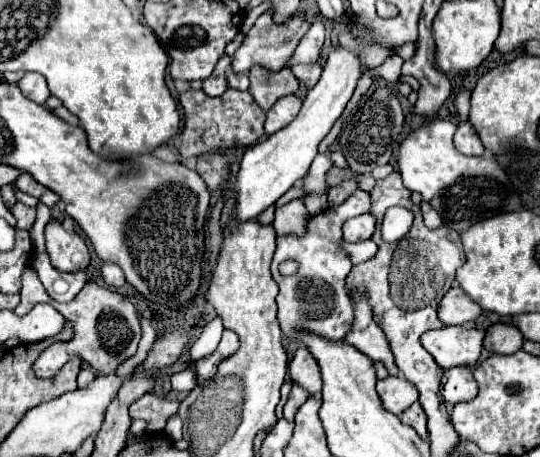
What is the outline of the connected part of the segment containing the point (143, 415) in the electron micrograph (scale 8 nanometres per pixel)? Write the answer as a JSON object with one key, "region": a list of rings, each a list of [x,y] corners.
{"region":[[[147,393],[129,407],[129,415],[131,419],[145,419],[149,423],[149,433],[157,433],[165,429],[167,419],[177,413],[179,405],[179,399],[167,399],[155,393]]]}

